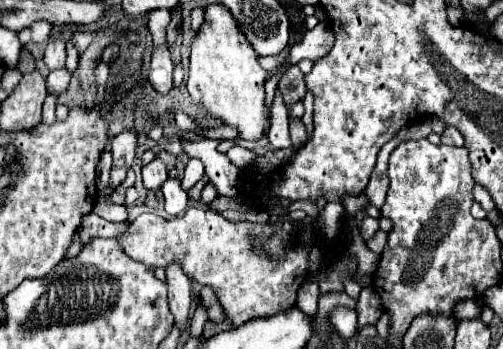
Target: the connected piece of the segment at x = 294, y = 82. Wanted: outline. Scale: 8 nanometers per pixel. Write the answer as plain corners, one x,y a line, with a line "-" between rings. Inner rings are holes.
291,66
291,70
281,78
277,90
283,96
283,102
287,110
293,108
295,102
299,102
305,96
305,82
303,82
303,72
297,66

